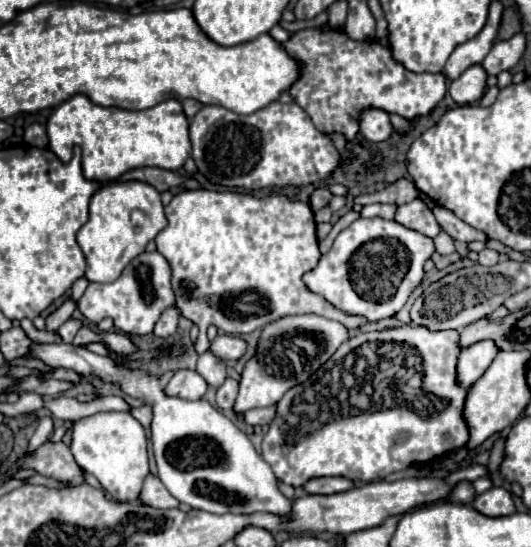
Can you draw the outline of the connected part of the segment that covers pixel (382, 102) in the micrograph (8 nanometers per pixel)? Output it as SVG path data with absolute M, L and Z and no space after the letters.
M330 27L298 31L284 47L302 65L302 75L292 85L290 95L310 115L318 131L342 133L352 143L360 131L358 117L364 109L386 109L404 119L416 119L428 115L446 93L446 77L442 73L408 71L378 41L352 41Z

